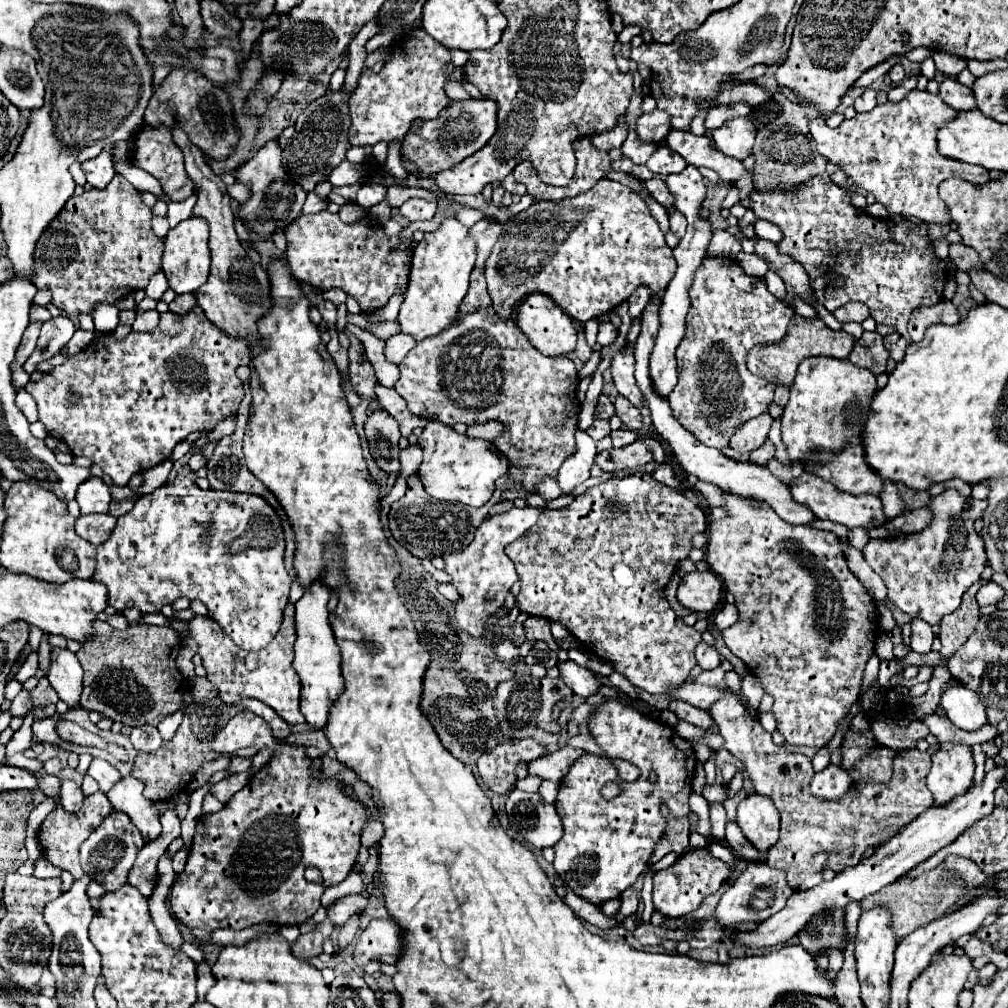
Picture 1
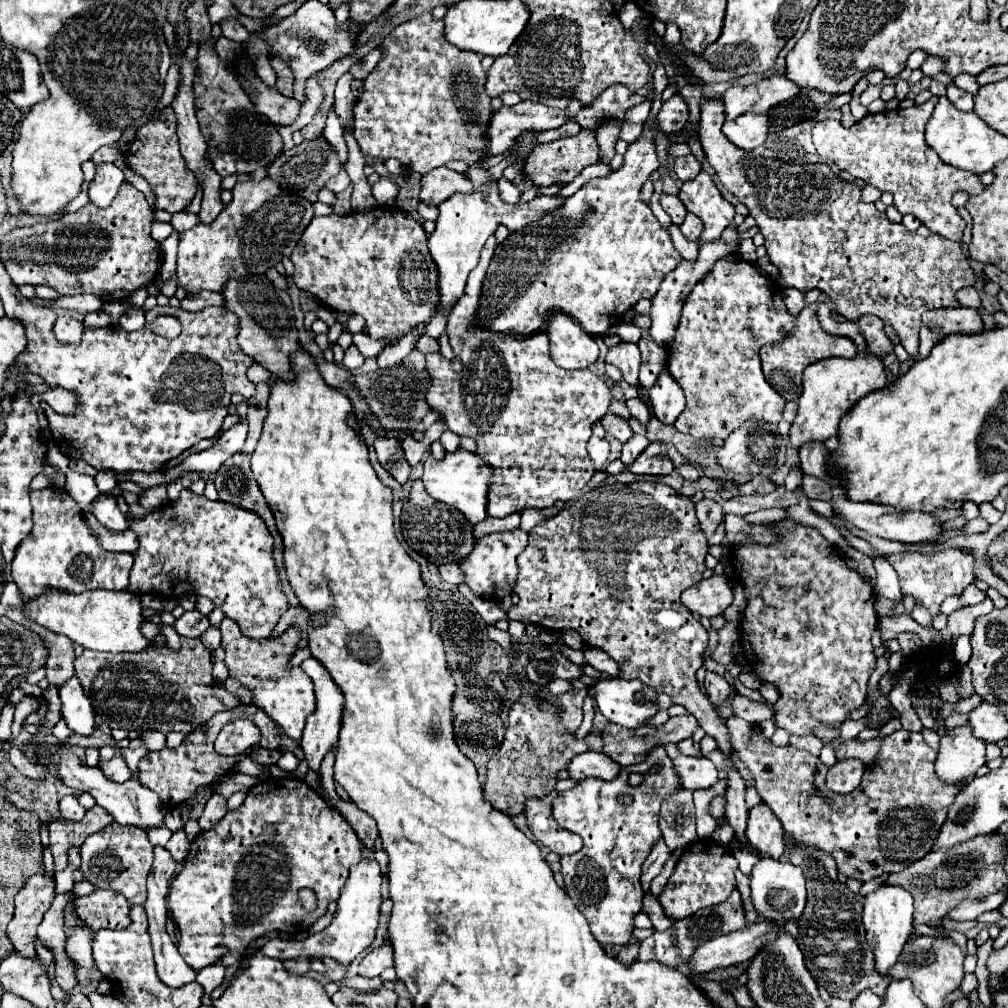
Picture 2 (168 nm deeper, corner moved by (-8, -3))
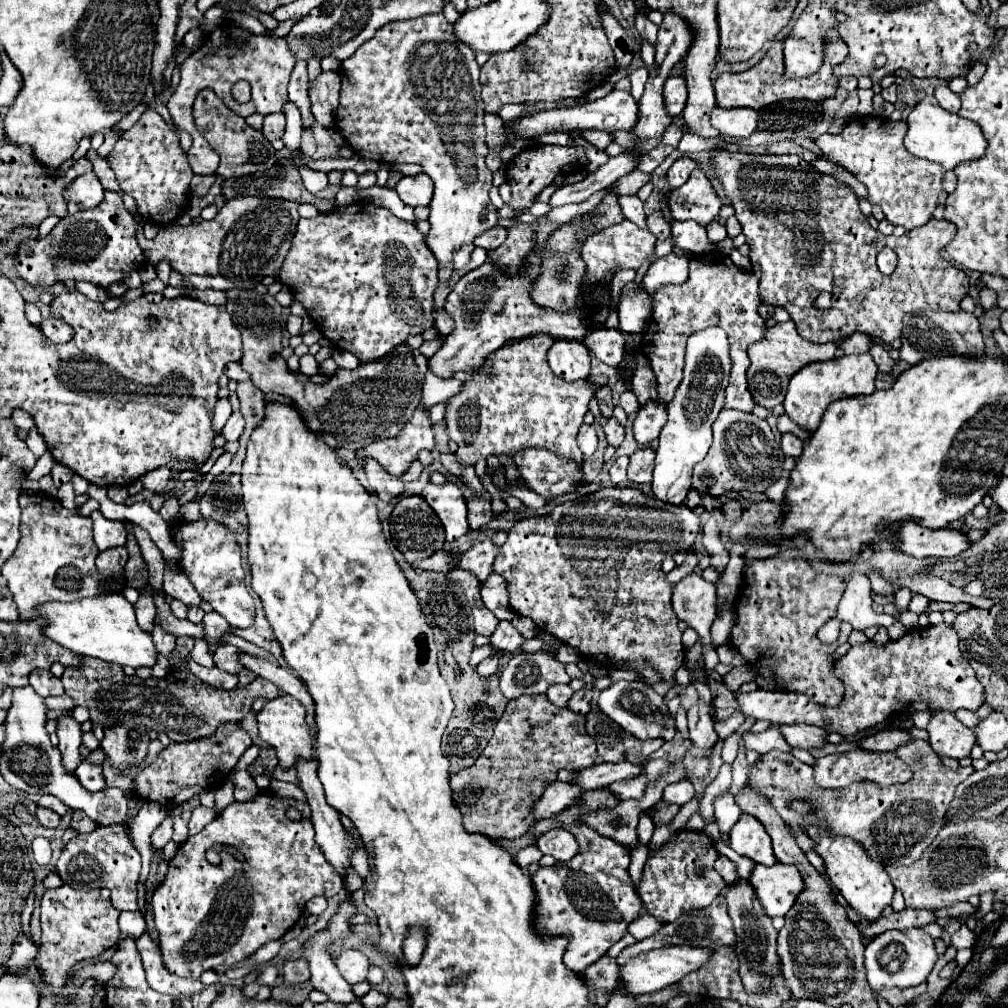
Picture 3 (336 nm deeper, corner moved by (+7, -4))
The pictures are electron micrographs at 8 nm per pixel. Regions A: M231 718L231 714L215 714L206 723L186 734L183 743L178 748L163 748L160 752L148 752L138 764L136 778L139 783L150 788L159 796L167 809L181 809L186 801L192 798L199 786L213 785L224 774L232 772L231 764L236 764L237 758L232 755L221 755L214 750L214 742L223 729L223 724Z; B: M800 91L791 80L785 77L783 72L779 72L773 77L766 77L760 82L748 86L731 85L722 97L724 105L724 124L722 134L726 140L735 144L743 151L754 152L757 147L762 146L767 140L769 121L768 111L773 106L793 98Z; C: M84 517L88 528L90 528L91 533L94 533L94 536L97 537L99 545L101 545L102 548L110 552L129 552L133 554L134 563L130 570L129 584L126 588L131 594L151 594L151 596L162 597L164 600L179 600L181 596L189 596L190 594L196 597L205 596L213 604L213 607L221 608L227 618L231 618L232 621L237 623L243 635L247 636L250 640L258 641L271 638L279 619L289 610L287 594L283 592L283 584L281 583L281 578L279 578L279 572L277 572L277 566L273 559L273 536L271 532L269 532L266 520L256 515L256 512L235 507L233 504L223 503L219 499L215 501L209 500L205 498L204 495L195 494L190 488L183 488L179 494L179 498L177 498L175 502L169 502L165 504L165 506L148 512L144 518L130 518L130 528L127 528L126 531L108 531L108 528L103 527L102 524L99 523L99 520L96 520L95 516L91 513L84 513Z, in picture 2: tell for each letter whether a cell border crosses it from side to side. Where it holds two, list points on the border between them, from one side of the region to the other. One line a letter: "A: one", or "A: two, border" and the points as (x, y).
A: one
B: two, border (767, 113), (746, 111), (735, 119), (724, 121)
C: two, border (130, 528), (137, 538), (137, 549), (132, 553)

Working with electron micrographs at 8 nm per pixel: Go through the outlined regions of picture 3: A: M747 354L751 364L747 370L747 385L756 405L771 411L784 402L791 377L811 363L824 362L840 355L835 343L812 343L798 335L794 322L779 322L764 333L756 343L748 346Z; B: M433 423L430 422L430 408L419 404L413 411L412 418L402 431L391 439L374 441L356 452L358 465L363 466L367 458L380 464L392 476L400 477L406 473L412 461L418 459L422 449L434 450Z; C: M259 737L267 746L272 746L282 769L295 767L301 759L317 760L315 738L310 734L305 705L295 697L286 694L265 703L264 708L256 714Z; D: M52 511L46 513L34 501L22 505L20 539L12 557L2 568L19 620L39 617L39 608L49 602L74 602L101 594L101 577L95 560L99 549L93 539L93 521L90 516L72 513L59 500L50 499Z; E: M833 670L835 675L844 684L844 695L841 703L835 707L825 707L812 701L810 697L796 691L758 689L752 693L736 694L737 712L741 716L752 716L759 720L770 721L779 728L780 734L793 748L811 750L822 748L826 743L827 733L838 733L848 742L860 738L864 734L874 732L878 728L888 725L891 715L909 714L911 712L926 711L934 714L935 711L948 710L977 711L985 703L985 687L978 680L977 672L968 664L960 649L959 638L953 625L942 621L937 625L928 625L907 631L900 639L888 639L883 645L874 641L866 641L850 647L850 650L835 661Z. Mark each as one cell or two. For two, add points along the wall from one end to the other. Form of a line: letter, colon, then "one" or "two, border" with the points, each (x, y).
A: one
B: one
C: one
D: one
E: two, border (778, 727), (781, 724), (804, 722), (820, 726), (827, 732)

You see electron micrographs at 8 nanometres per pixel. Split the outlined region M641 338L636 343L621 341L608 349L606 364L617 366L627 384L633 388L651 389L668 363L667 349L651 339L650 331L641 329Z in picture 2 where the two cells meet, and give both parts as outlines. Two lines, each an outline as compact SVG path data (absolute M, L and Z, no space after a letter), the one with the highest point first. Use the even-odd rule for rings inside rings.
M641 329L641 338L637 343L641 353L639 383L645 389L651 389L668 363L667 349L662 348L651 339L650 331Z
M621 341L608 349L606 364L617 366L627 384L633 388L640 388L639 374L641 369L641 353L637 343L627 343Z

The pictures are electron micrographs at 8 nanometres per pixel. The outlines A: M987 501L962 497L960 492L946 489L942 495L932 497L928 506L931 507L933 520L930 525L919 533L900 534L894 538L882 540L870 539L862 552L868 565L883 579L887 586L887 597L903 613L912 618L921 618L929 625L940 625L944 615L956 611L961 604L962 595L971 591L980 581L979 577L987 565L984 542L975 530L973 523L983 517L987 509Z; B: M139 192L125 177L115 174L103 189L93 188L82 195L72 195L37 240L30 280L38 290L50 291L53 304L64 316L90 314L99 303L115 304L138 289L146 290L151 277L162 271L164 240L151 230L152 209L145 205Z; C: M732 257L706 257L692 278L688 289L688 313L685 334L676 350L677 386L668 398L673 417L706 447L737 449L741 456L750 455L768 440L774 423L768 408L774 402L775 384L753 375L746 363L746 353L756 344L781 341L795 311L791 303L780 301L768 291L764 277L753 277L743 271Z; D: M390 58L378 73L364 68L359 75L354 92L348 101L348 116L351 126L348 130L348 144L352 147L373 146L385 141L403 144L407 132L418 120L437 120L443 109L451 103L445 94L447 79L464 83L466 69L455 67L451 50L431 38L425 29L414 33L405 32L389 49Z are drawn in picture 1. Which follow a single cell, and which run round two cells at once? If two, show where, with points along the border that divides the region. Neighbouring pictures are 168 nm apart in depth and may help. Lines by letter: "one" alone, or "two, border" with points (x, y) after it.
A: one
B: one
C: two, border (767, 413), (765, 412), (762, 415), (745, 421), (727, 440), (728, 445)
D: one

